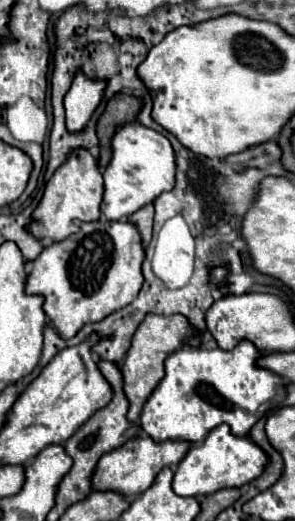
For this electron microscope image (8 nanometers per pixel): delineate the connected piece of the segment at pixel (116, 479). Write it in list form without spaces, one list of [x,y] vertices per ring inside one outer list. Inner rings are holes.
[[[149,435],[137,437],[127,441],[125,445],[121,445],[115,451],[105,453],[99,459],[95,477],[93,477],[93,487],[99,491],[117,491],[125,497],[133,497],[133,495],[141,495],[143,491],[147,491],[147,487],[151,487],[151,483],[155,483],[155,475],[159,475],[159,471],[163,467],[177,467],[183,459],[183,455],[187,455],[191,443],[189,441],[153,441]]]

